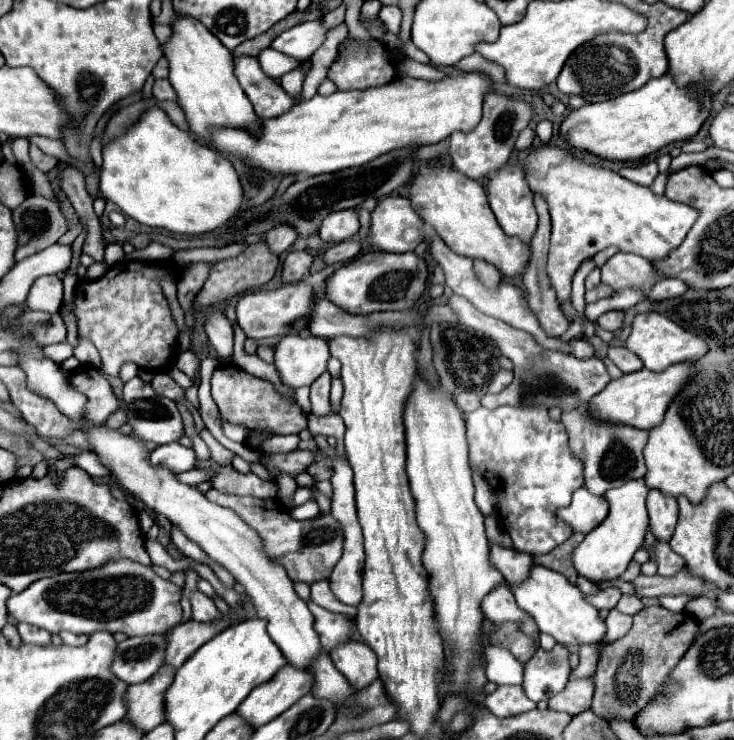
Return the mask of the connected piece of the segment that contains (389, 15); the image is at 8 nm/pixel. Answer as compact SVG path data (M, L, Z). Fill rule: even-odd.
M383 6L379 18L383 20L387 32L399 34L399 28L401 28L401 10L397 6Z

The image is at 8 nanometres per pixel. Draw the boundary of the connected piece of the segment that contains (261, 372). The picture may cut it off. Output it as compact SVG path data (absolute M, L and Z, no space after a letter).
M235 324L235 354L233 354L233 362L239 366L239 368L245 368L247 372L255 374L255 376L261 376L265 380L273 380L273 384L277 384L277 370L273 368L273 364L267 364L263 360L259 360L257 354L247 354L243 350L243 342L245 342L245 334L243 330Z

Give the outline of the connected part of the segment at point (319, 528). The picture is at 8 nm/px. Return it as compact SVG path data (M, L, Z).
M217 490L205 492L207 500L213 500L219 506L233 510L241 520L245 520L261 538L263 552L275 562L281 564L293 582L307 582L313 584L317 580L329 578L335 564L343 554L343 532L337 526L337 520L331 516L317 516L313 520L293 520L285 508L273 504L273 498L257 500L251 496L229 496Z

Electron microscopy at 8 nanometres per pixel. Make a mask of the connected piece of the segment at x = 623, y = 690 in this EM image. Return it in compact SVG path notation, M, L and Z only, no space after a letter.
M647 606L645 610L635 614L631 634L639 634L639 636L635 636L631 644L619 640L617 648L603 648L603 652L599 656L597 672L595 672L595 688L597 690L595 690L595 698L593 698L593 706L591 706L593 712L597 712L605 720L633 722L635 716L657 696L657 692L661 692L669 674L677 666L677 662L681 660L681 656L689 648L689 644L695 640L697 632L699 632L699 624L687 612L677 612L675 614L675 612L665 610L663 606Z

